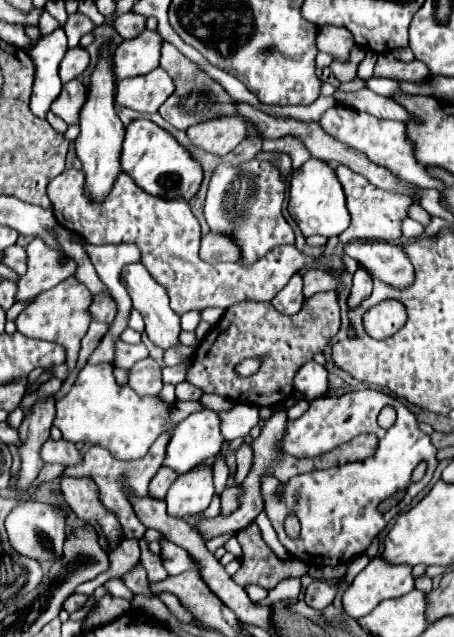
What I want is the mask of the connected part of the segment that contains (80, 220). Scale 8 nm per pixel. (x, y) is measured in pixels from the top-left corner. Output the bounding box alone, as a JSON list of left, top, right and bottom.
[48,168,314,316]

